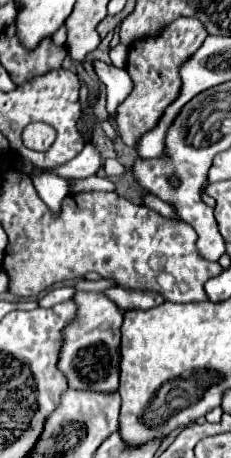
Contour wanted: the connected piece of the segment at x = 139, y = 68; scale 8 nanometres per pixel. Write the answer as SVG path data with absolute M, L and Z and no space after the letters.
M177 18L175 22L167 24L161 34L135 40L129 46L127 70L135 82L135 88L129 94L129 98L119 106L115 118L117 130L127 146L137 148L137 140L145 132L157 126L165 108L179 96L181 92L179 68L201 48L205 38L207 38L207 30L203 28L201 22L197 22L197 18Z

